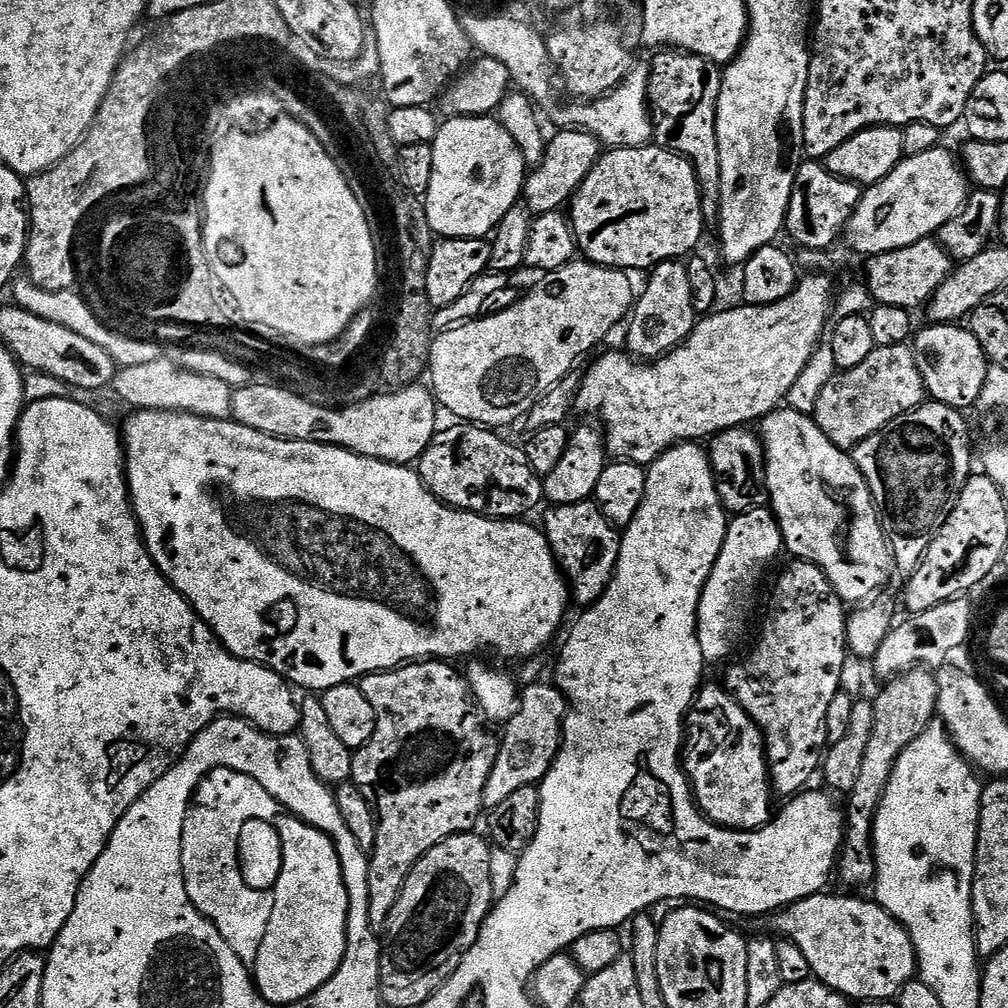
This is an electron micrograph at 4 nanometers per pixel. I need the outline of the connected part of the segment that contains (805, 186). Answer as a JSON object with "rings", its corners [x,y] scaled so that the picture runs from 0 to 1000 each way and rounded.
{"rings":[[[802,157],[795,162],[788,177],[788,188],[784,192],[784,204],[778,217],[778,230],[795,247],[821,248],[829,237],[838,233],[843,216],[851,204],[855,187],[843,179],[836,179],[823,173],[816,162]]]}

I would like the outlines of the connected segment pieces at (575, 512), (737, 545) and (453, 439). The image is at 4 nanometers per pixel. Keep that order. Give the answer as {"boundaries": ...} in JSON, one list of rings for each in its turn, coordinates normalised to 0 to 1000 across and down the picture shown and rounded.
{"boundaries":[[[[590,495],[554,500],[543,505],[538,527],[552,552],[552,559],[563,576],[565,591],[575,601],[586,601],[603,583],[613,562],[616,529],[601,514]]],[[[765,503],[745,504],[743,508],[727,511],[723,515],[716,546],[708,558],[708,565],[704,565],[704,573],[696,585],[696,593],[690,606],[690,628],[699,656],[723,654],[721,651],[725,649],[726,642],[730,639],[730,626],[733,625],[734,619],[741,617],[742,610],[746,607],[746,594],[750,591],[750,582],[753,581],[754,574],[761,569],[762,563],[773,554],[774,548],[778,547],[778,530]]],[[[463,419],[449,420],[449,425],[438,424],[434,428],[433,432],[429,434],[429,437],[423,442],[423,446],[417,451],[415,457],[415,467],[417,473],[421,475],[421,480],[431,489],[433,493],[438,497],[439,500],[443,500],[446,504],[454,504],[458,508],[469,508],[472,512],[486,512],[489,516],[510,516],[513,514],[523,513],[523,508],[531,506],[535,500],[538,500],[540,496],[540,478],[537,472],[530,466],[530,462],[526,462],[526,454],[522,454],[519,443],[514,439],[507,440],[504,437],[499,437],[496,433],[491,433],[489,426],[484,423],[473,423]]]]}

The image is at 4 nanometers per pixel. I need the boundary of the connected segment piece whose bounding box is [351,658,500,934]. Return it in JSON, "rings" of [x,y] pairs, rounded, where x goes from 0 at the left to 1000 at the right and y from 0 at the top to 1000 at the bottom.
{"rings":[[[426,653],[414,655],[404,659],[398,659],[395,663],[386,663],[384,667],[368,667],[365,671],[357,672],[355,678],[359,688],[367,692],[367,700],[371,700],[371,728],[363,740],[352,743],[349,752],[349,773],[348,777],[355,779],[363,796],[367,796],[369,806],[373,809],[373,822],[375,831],[371,831],[371,843],[365,851],[365,866],[367,867],[367,895],[365,896],[365,906],[367,907],[367,919],[373,926],[377,927],[384,922],[385,909],[391,903],[395,891],[399,887],[399,879],[403,879],[403,871],[411,863],[411,859],[419,850],[425,846],[435,835],[438,835],[447,829],[453,829],[456,825],[469,824],[473,819],[472,813],[480,802],[480,781],[486,772],[486,764],[490,760],[492,750],[496,746],[493,727],[488,727],[489,723],[482,717],[477,705],[472,700],[472,694],[468,690],[468,683],[464,680],[463,674],[451,667],[447,658]]]}

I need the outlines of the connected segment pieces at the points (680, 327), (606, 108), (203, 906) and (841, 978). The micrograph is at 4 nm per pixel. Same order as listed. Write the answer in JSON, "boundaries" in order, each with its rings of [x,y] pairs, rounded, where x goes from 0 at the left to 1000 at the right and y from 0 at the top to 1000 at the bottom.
{"boundaries":[[[[662,258],[642,271],[639,291],[632,293],[625,311],[622,348],[639,359],[655,356],[674,345],[687,330],[692,311],[688,308],[688,296],[685,296],[685,272],[682,261]]],[[[632,63],[623,70],[623,76],[610,87],[608,91],[603,91],[600,95],[593,96],[592,99],[582,101],[567,101],[571,103],[552,103],[548,107],[548,119],[557,128],[574,127],[577,131],[583,131],[590,135],[596,144],[603,147],[638,147],[648,138],[647,117],[643,109],[643,72],[645,70],[642,63]]],[[[213,762],[195,782],[192,797],[188,802],[185,815],[181,819],[181,867],[185,875],[185,887],[188,887],[188,895],[192,895],[195,903],[208,915],[212,915],[212,919],[216,919],[220,931],[228,935],[228,942],[232,942],[232,946],[236,946],[236,950],[240,950],[240,954],[247,958],[253,957],[260,931],[264,931],[264,919],[268,915],[268,907],[272,907],[274,883],[250,880],[241,870],[240,828],[246,817],[274,817],[279,806],[280,803],[273,792],[253,770],[227,762]]],[[[814,887],[796,891],[774,902],[765,910],[766,917],[779,933],[786,933],[804,953],[809,971],[833,984],[846,994],[852,992],[888,993],[893,983],[910,967],[909,938],[904,927],[868,892],[852,893],[849,889],[821,889]]]]}

